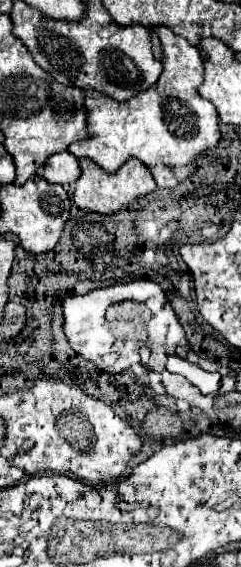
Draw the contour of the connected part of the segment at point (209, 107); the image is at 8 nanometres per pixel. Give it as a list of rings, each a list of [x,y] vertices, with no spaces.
[[[155,27],[153,33],[159,35],[165,53],[159,85],[123,103],[99,91],[83,91],[89,115],[87,129],[91,137],[73,143],[69,151],[77,159],[95,161],[107,173],[115,173],[129,157],[135,157],[149,167],[157,187],[171,189],[197,171],[197,157],[215,147],[221,133],[215,105],[199,95],[199,85],[203,83],[203,61],[197,47],[171,33],[167,27]]]

